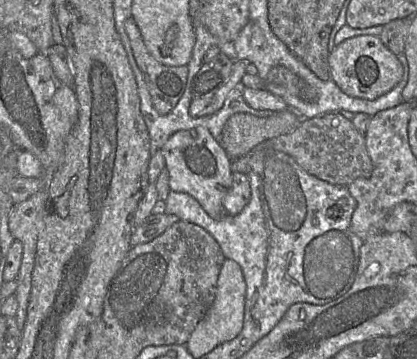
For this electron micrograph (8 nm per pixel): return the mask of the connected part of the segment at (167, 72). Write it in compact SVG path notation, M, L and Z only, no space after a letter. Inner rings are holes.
M133 16L125 20L125 29L131 41L134 57L150 92L154 108L160 115L170 113L186 89L188 66L168 66L157 61L148 51Z

